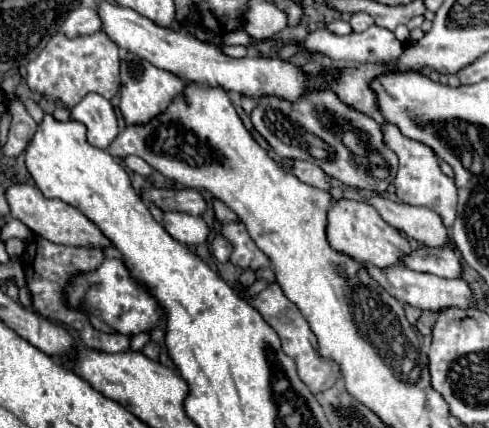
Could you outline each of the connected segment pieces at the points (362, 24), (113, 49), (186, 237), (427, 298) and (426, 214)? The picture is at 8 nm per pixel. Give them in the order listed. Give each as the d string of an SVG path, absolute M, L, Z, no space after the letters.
M357 12L357 14L353 14L353 16L351 16L349 24L351 24L353 32L363 32L363 30L367 30L367 28L369 28L369 26L373 24L373 18L371 18L369 14L363 14L363 12Z
M95 32L75 40L55 34L41 54L27 64L27 86L49 102L59 102L69 110L79 104L89 92L97 92L111 100L119 92L119 54L117 46L103 34Z
M163 212L163 226L181 244L197 246L209 236L209 228L201 216L191 216L185 212Z
M365 264L367 272L371 274L371 278L375 278L375 282L379 282L379 286L383 286L393 298L397 298L399 302L407 302L415 308L421 310L443 310L443 308L471 308L473 306L473 296L471 290L467 286L467 282L463 278L439 278L433 274L419 274L413 270L407 270L405 266L397 264L397 266L389 266L389 268L377 268L371 264Z
M373 194L365 198L367 204L371 204L381 218L393 226L395 230L403 232L405 236L417 240L419 244L437 248L437 246L449 246L449 230L443 226L441 218L431 212L429 208L419 208L403 202L393 202L385 196Z

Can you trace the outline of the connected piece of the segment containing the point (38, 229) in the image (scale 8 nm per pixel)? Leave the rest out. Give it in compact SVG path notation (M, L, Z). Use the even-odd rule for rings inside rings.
M11 184L5 190L5 198L11 210L11 216L17 218L19 222L23 222L25 226L29 226L35 234L55 242L55 244L65 244L65 246L99 246L99 248L109 248L111 242L101 234L101 230L89 220L85 218L79 210L75 210L73 206L67 206L65 202L59 200L51 200L51 198L43 198L43 194L39 194L37 186L31 184Z

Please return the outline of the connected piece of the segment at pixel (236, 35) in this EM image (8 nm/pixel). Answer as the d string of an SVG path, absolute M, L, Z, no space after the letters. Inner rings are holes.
M239 30L239 32L231 32L231 34L225 34L225 44L241 44L241 46L249 46L251 42L251 36L245 34L245 30Z

